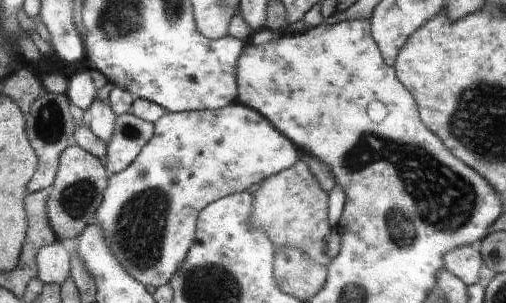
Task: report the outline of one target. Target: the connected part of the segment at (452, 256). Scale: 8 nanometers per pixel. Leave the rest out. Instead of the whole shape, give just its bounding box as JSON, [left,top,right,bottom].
[443,245,482,286]

